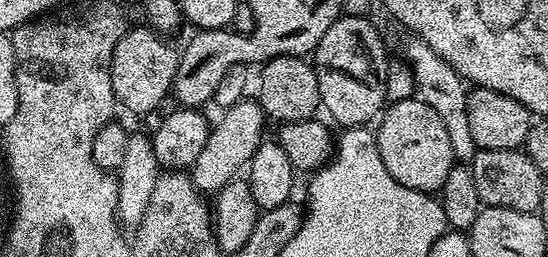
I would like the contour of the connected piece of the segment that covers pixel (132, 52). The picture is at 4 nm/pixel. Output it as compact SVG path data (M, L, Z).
M141 24L137 30L125 29L124 35L118 40L114 48L114 56L110 60L110 80L114 84L114 96L121 107L124 106L132 114L148 114L156 110L164 102L164 97L173 93L176 84L176 73L180 63L181 51L175 50L167 42L163 33L157 32L147 25Z

